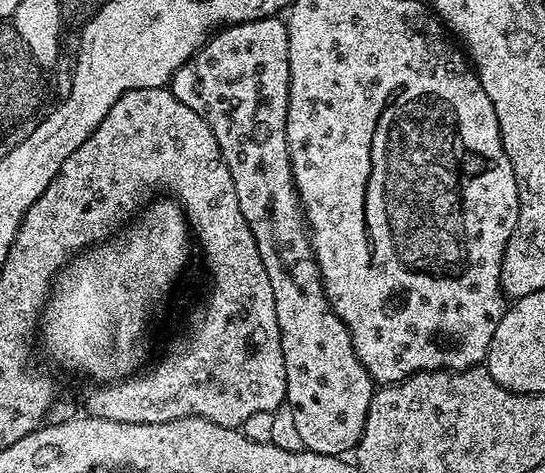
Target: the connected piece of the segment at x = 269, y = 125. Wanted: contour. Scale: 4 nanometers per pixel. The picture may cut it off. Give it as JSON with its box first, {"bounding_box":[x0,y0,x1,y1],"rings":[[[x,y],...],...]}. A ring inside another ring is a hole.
{"bounding_box":[169,17,377,456],"rings":[[[268,17],[265,19],[254,19],[251,23],[232,23],[216,30],[211,38],[192,55],[181,69],[171,79],[169,89],[181,105],[189,105],[193,113],[197,113],[213,129],[213,137],[217,137],[217,145],[223,154],[225,165],[233,177],[233,185],[237,189],[237,201],[241,205],[241,213],[253,233],[253,241],[257,241],[257,249],[261,253],[261,261],[265,265],[265,273],[269,273],[269,282],[273,285],[273,301],[277,305],[277,325],[281,333],[281,353],[285,357],[285,381],[287,382],[287,398],[285,406],[293,413],[293,421],[297,425],[297,434],[300,435],[303,447],[313,453],[322,455],[346,456],[354,452],[361,433],[365,429],[365,417],[369,413],[371,397],[375,394],[377,387],[372,377],[361,365],[357,353],[353,349],[353,341],[349,329],[337,317],[337,313],[327,300],[327,294],[323,291],[323,280],[319,277],[319,267],[315,263],[315,257],[311,253],[309,232],[301,218],[299,196],[295,194],[295,182],[291,180],[291,162],[287,153],[287,101],[289,99],[289,37],[287,36],[287,24],[282,18]]]}

